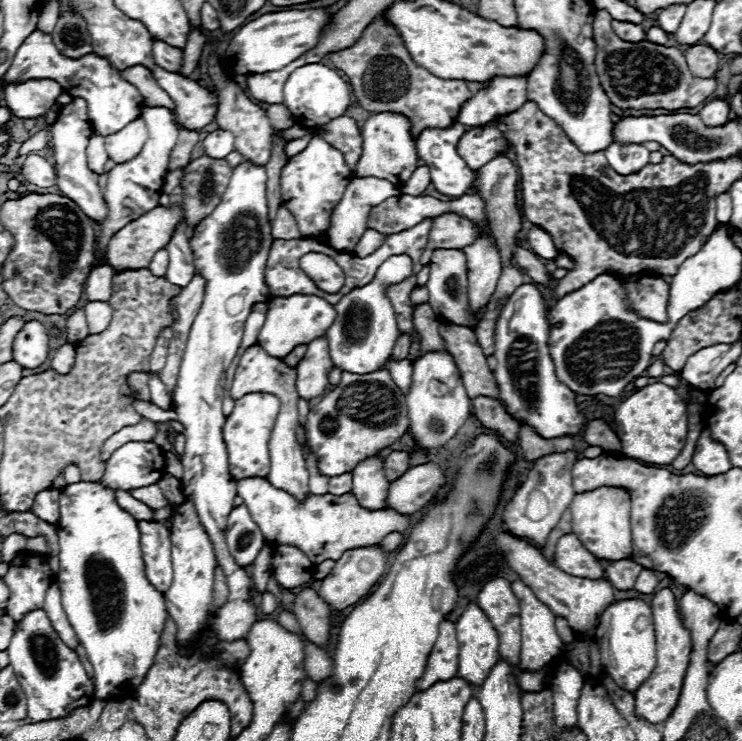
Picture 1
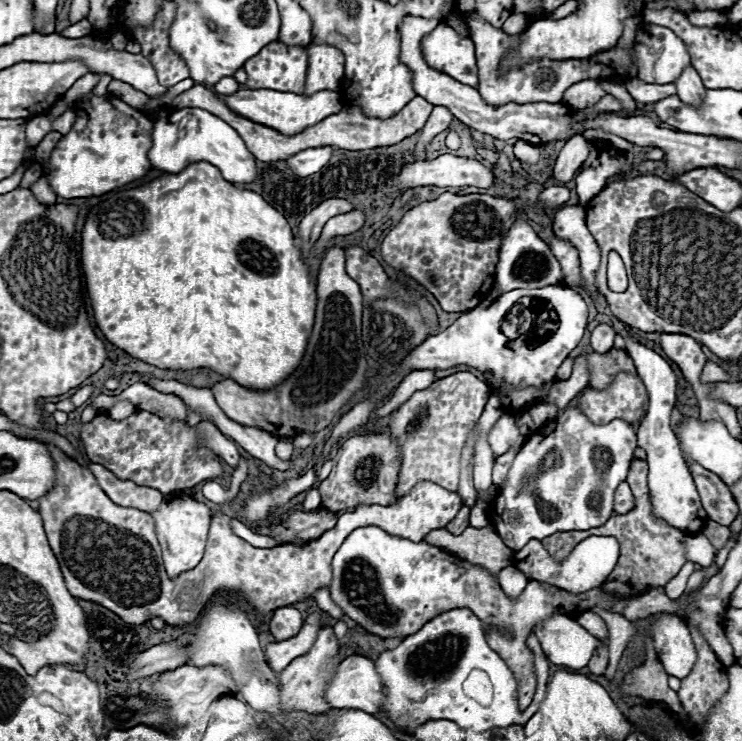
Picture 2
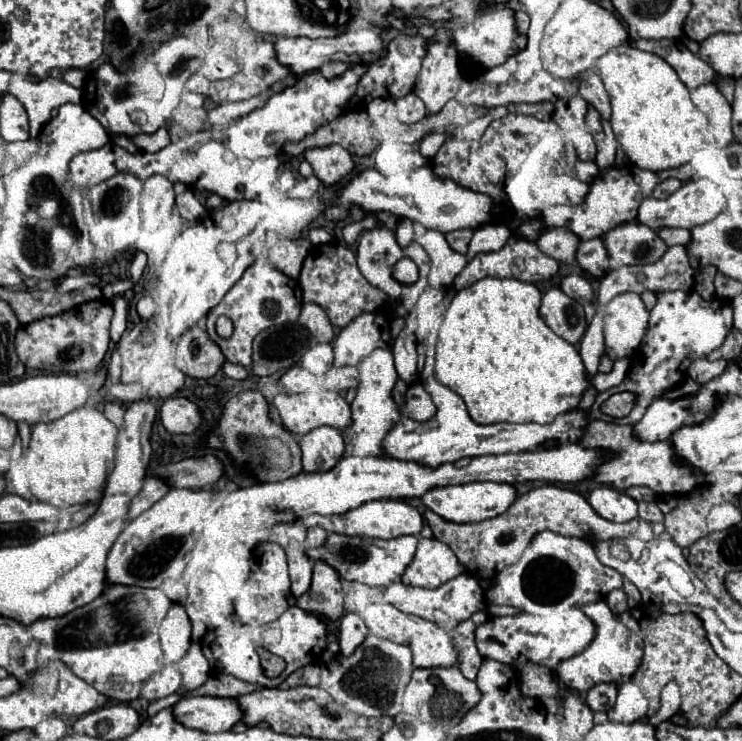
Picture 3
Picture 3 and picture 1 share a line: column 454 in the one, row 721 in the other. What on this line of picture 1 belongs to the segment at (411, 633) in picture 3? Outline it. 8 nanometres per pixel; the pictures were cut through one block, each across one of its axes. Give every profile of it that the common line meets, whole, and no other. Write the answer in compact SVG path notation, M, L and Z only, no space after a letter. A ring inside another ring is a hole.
M668 588L658 590L650 602L650 608L652 608L654 632L656 632L656 668L654 668L652 676L636 690L634 702L636 702L638 718L644 718L652 724L662 724L672 714L672 710L680 698L682 682L684 682L686 668L690 664L690 654L692 654L692 636L690 636L690 630L684 628L684 624L682 624L682 618L678 612L678 602L676 602L676 596L672 594L672 590L668 590Z

